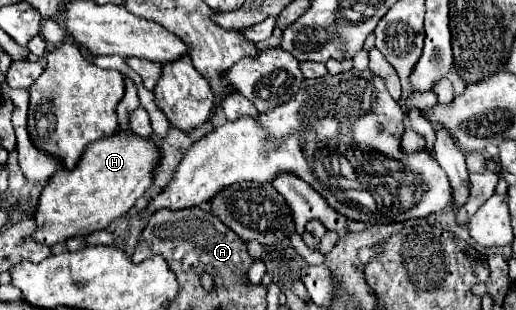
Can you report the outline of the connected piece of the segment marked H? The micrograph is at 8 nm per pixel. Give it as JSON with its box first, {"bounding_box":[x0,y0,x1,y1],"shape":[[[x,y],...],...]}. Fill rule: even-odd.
{"bounding_box":[32,133,160,247],"shape":[[[132,133],[90,143],[74,169],[60,167],[42,189],[34,213],[36,229],[32,239],[46,247],[54,247],[70,237],[106,229],[114,219],[126,215],[152,185],[152,169],[158,155],[160,147],[154,139],[138,139]]]}

